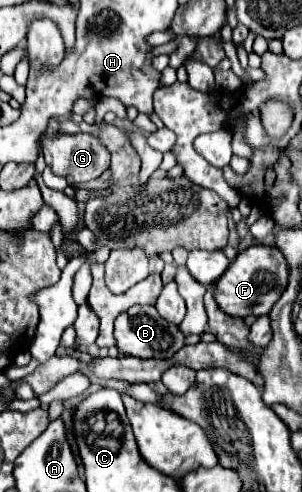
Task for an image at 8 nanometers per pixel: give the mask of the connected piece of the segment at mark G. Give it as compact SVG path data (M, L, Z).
M62 131L44 133L44 139L40 141L40 145L42 145L42 155L46 159L46 165L56 175L64 175L68 179L68 185L98 179L110 167L108 149L96 137L92 137L88 133L76 133L76 135L68 135Z

